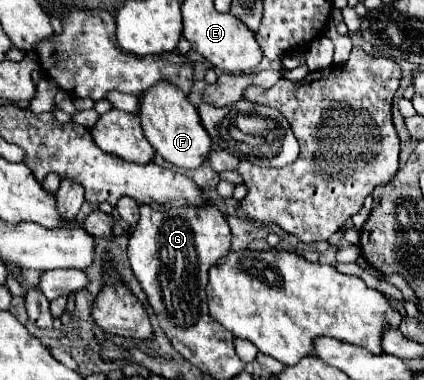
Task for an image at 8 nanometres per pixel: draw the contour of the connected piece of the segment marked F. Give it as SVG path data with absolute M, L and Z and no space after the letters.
M158 81L154 87L144 91L138 99L140 99L138 117L144 129L144 137L156 149L156 153L164 157L164 161L184 169L194 169L206 161L210 153L210 137L206 135L198 119L196 107L174 83Z

